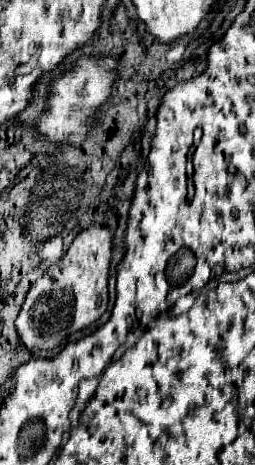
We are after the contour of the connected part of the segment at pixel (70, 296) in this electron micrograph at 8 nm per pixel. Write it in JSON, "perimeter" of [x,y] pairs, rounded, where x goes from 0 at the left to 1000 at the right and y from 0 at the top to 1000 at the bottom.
{"perimeter":[[[361,484],[298,505],[251,553],[118,617],[86,669],[63,686],[78,733],[110,755],[220,751],[251,729],[251,708],[329,708],[369,695],[424,660],[424,578],[447,535],[447,497]]]}

